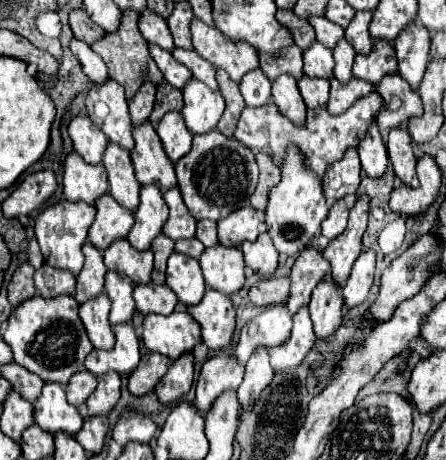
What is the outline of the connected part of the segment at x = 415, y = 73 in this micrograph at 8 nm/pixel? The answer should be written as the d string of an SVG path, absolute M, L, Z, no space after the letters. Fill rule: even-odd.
M414 20L396 36L394 50L398 58L398 74L412 86L412 90L416 90L430 60L430 32Z

